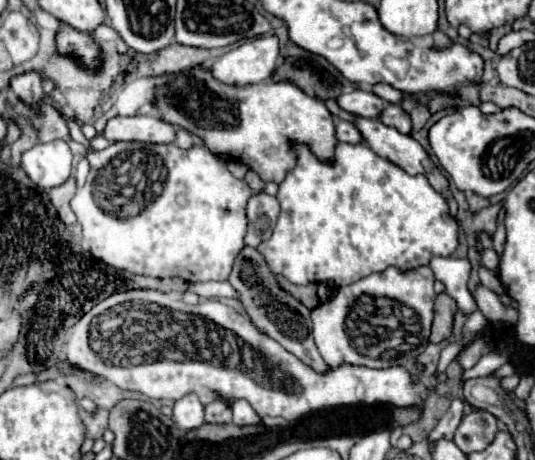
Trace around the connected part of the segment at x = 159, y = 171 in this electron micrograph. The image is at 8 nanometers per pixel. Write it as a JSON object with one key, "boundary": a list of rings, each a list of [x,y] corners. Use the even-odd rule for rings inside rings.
{"boundary":[[[112,142],[100,152],[90,152],[88,162],[90,176],[70,204],[96,258],[118,270],[154,278],[182,278],[190,284],[228,280],[232,264],[244,248],[246,202],[252,190],[244,180],[234,178],[216,154],[204,146],[182,150],[176,144]],[[128,204],[140,204],[142,208],[138,214],[128,214]]]}

